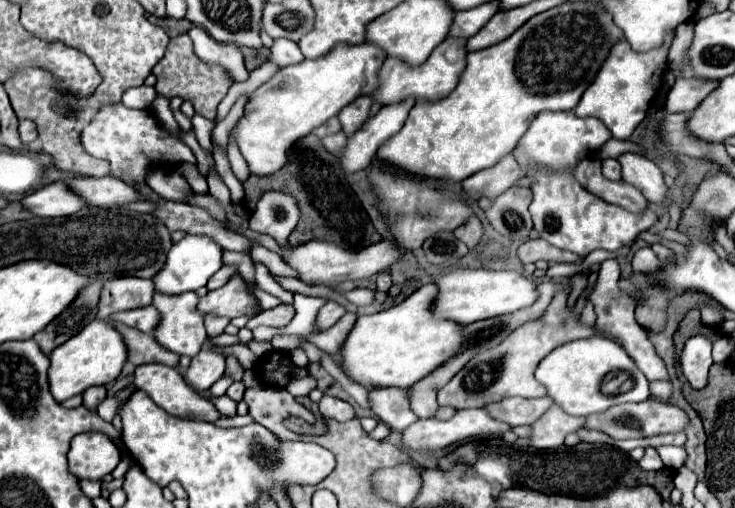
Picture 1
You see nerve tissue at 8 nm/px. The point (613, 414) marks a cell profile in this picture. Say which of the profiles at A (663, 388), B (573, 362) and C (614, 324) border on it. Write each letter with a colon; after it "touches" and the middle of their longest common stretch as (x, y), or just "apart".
A: touches (659, 398)
B: touches (617, 404)
C: apart

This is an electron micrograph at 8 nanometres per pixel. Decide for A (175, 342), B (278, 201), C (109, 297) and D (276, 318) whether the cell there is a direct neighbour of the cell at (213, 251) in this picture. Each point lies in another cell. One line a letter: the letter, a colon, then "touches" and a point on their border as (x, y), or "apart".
A: touches (174, 295)
B: apart
C: touches (153, 285)
D: apart

